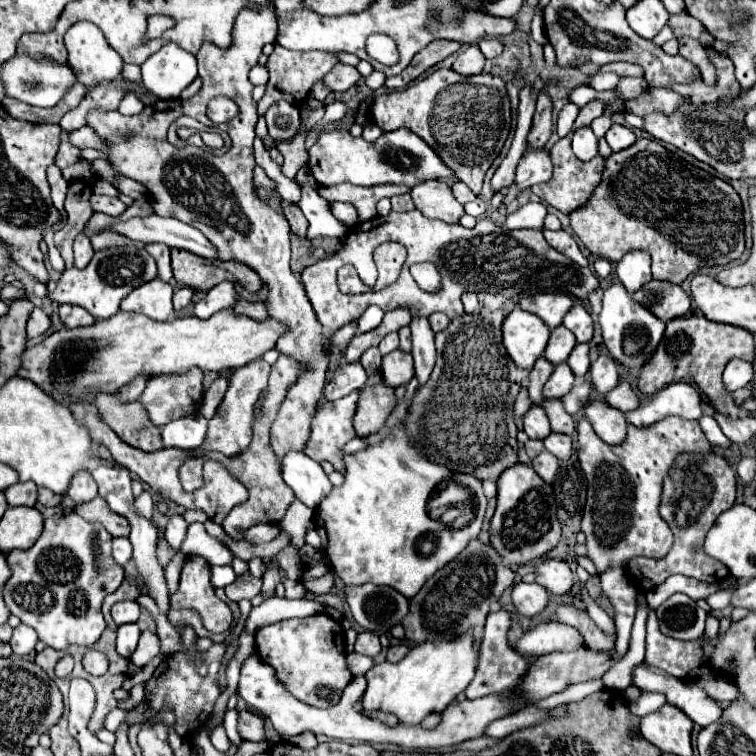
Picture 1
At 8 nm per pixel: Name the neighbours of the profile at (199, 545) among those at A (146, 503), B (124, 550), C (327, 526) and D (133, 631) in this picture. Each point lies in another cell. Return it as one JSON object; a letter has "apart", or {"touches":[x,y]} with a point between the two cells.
{"A":"apart","B":"apart","C":"apart","D":"apart"}

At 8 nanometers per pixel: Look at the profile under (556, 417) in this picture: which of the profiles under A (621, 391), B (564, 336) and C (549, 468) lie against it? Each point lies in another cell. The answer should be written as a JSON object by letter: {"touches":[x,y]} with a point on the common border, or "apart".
{"A":"apart","B":"apart","C":"apart"}

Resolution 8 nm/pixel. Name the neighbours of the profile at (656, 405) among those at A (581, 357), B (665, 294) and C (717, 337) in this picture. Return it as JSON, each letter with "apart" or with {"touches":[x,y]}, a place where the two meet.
{"A":"apart","B":"apart","C":{"touches":[679,381]}}

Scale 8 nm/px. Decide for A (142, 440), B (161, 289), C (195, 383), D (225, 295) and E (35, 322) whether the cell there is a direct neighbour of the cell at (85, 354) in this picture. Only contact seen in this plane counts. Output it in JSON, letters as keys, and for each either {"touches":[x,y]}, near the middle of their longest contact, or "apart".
{"A":{"touches":[103,392]},"B":{"touches":[146,315]},"C":{"touches":[179,372]},"D":{"touches":[213,313]},"E":{"touches":[42,337]}}

